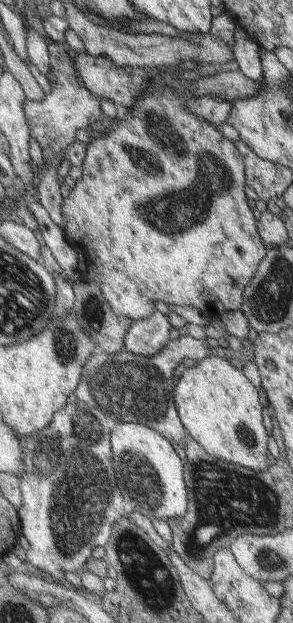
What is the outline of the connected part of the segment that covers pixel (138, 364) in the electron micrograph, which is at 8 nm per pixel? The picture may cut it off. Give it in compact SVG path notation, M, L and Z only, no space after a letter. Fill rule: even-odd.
M183 335L178 340L169 340L166 346L152 357L140 357L125 350L112 355L98 352L90 358L87 368L83 369L82 380L75 389L73 401L79 400L91 409L102 407L115 419L124 423L147 425L165 438L179 442L184 440L186 432L176 413L171 372L185 358L200 362L201 359L212 356L209 349L205 340Z

